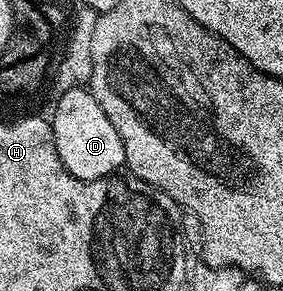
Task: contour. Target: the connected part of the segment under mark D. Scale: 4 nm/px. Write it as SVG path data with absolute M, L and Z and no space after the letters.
M76 87L65 92L58 108L59 142L61 162L71 174L84 181L100 181L102 177L112 177L125 164L123 143L119 139L119 131L111 127L111 119L103 115L103 107L95 99L88 88Z

